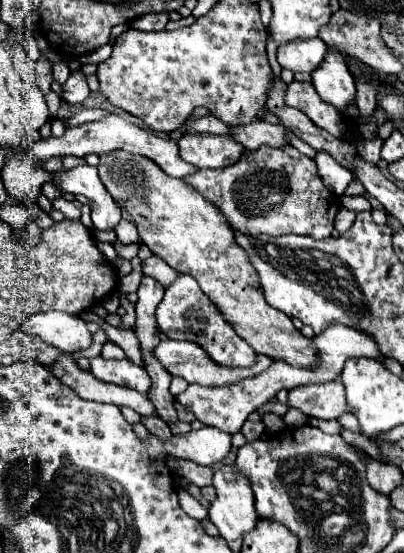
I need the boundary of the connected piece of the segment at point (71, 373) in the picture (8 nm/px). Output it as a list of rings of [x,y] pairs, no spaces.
[[[60,354],[60,358],[56,358],[56,362],[50,364],[50,372],[62,384],[70,386],[84,400],[128,406],[128,408],[136,410],[140,416],[156,414],[156,408],[152,406],[152,402],[148,400],[146,394],[140,394],[136,390],[128,390],[124,386],[108,384],[108,382],[94,378],[90,372],[84,372],[70,354]]]

